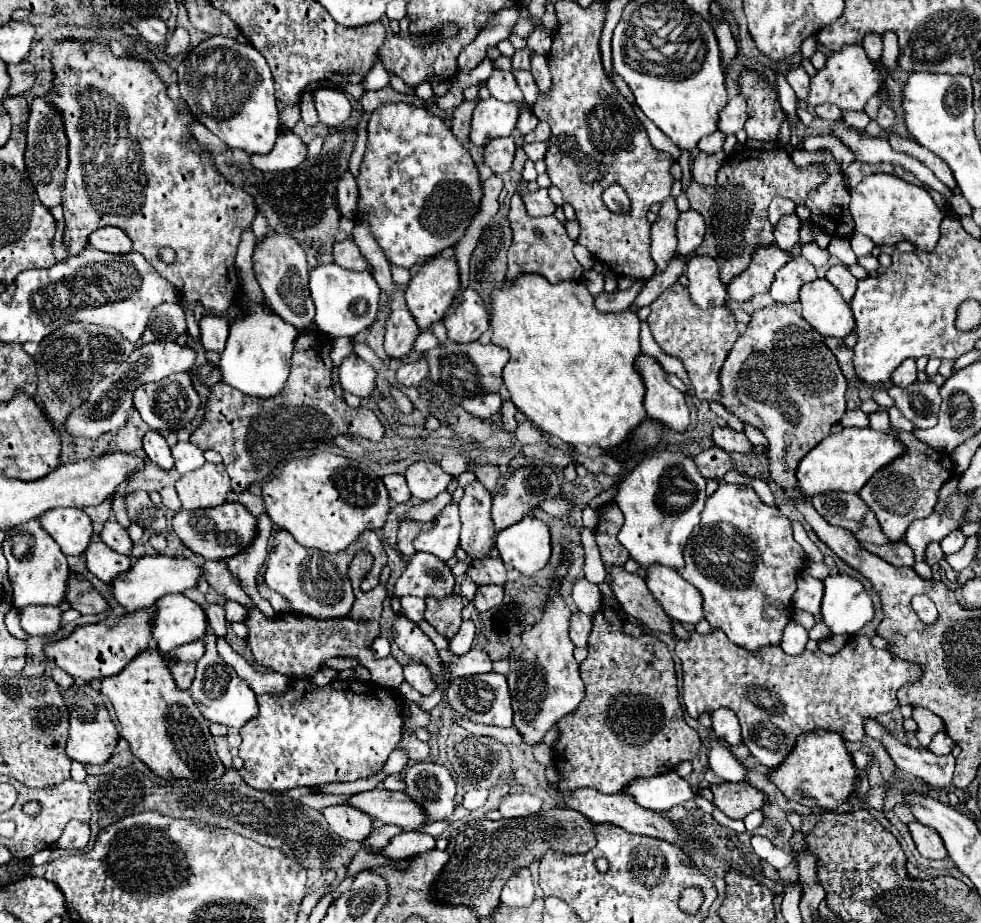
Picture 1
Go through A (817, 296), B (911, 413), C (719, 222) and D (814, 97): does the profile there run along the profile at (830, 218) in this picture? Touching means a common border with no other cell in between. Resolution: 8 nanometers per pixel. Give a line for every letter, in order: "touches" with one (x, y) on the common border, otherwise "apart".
A: apart
B: apart
C: touches (809, 192)
D: apart

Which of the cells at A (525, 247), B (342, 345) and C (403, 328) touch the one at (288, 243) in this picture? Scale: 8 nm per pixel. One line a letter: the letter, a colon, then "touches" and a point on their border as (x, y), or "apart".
A: apart
B: apart
C: apart

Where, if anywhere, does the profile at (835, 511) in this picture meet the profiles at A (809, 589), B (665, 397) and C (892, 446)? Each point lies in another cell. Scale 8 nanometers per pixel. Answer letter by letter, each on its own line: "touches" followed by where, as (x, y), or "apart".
A: apart
B: apart
C: touches (833, 490)

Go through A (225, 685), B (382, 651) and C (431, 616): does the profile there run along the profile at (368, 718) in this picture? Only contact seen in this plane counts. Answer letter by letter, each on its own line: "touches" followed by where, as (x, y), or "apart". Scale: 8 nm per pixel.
A: touches (255, 716)
B: apart
C: apart

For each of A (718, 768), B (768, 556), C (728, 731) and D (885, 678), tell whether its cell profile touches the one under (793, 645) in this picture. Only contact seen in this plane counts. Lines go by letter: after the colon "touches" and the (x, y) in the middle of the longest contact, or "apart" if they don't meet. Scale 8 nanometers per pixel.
A: apart
B: touches (783, 631)
C: apart
D: touches (788, 653)

